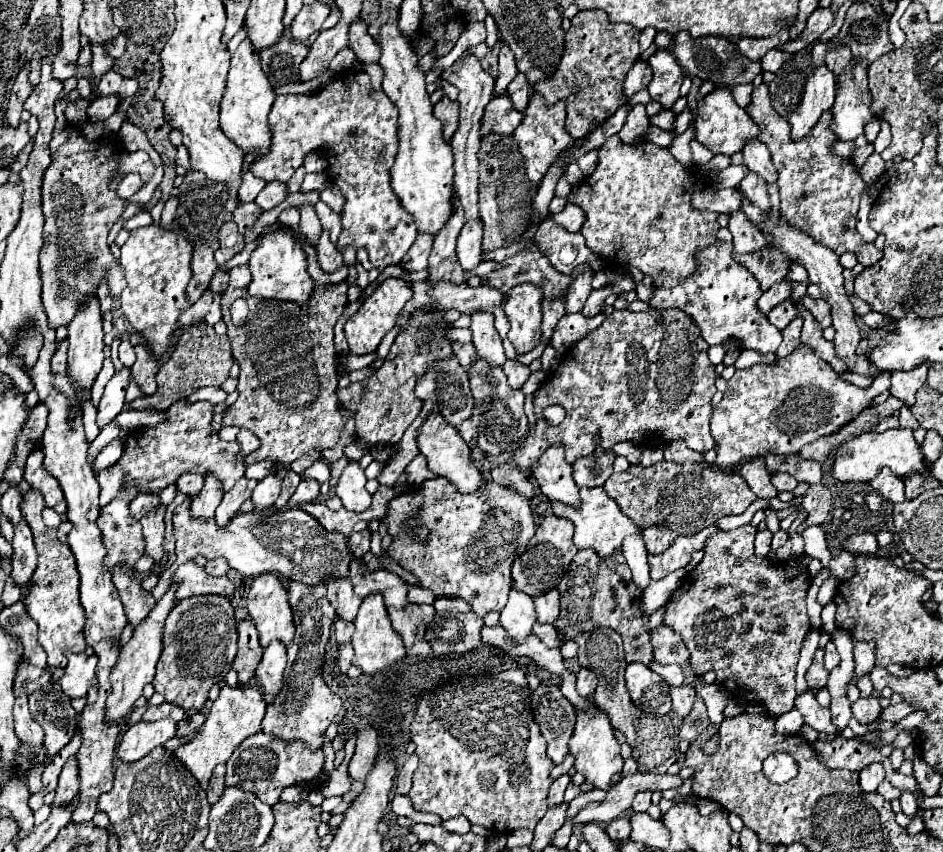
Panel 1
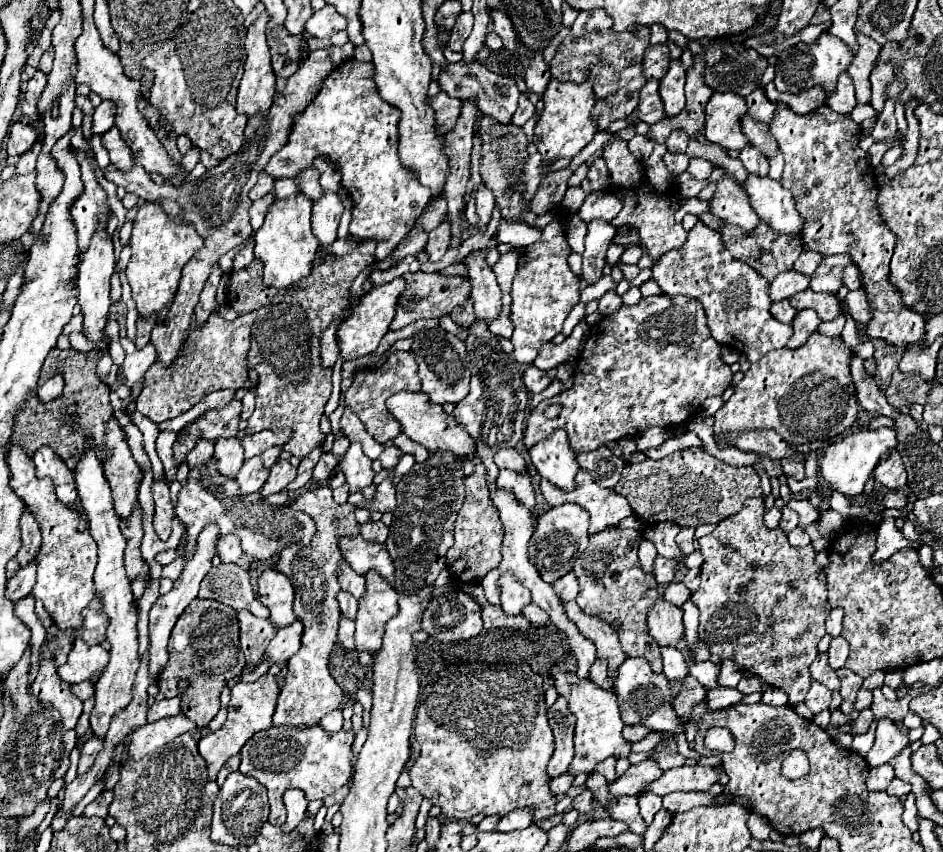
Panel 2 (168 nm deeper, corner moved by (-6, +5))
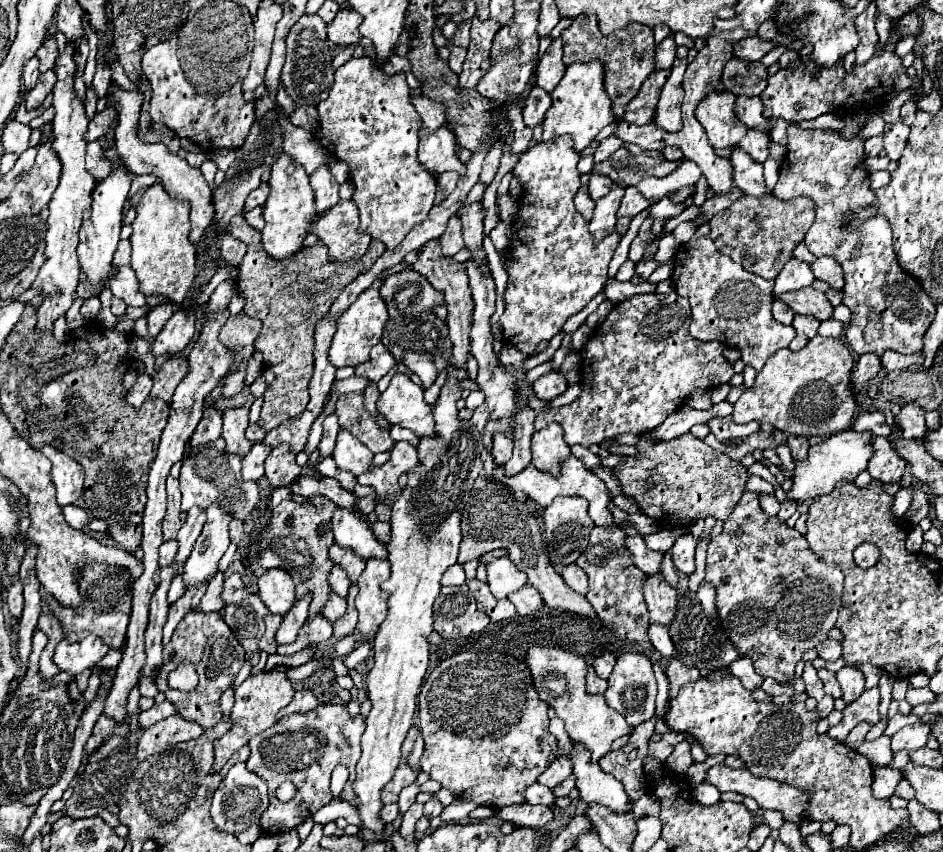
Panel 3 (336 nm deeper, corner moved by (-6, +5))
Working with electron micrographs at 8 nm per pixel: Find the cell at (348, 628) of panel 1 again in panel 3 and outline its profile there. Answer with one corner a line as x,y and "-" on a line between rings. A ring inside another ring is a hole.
334,566
332,568
332,574
330,574
330,586
336,594
340,596
348,596
348,590
350,590
350,582
348,582
348,576
344,574
344,570
340,570
340,566

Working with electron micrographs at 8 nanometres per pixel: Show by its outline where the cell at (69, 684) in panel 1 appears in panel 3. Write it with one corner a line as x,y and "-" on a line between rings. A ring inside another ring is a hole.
94,634
74,644
62,640
54,652
54,664
62,672
80,674
82,670
92,668
106,652
108,652
108,646

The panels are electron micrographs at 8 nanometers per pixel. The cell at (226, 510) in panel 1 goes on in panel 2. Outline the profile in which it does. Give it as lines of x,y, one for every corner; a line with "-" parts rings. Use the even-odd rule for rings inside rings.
250,458
244,462
244,466
240,468
240,472
236,474
236,482
242,490
242,494
252,494
252,492
258,492
264,482
268,478
268,470
264,468
264,462
262,458

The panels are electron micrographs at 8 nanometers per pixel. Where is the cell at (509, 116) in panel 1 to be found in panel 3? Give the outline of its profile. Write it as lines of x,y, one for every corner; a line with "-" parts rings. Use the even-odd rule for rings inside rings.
538,86
530,88
528,98
524,102
524,110
522,110
524,124
530,126
530,128
538,126
544,120
544,114
546,114
546,110
548,110
550,104
552,104
552,100
550,100
550,94
548,92
540,90

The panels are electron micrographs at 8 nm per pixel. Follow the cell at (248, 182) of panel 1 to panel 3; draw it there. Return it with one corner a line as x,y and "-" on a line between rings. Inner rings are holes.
262,182
256,190
252,190
252,192
248,194
248,198
246,198
248,210
252,210
252,208
258,206
258,204
264,204
266,198
268,198
268,194
270,194
270,184
268,184
268,182

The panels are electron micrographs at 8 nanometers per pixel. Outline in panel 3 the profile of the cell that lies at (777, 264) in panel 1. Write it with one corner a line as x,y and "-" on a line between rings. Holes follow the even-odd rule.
740,196
730,208
718,212
710,224
710,236
718,250
742,264
748,272
754,272
766,280
774,280
782,266
792,258
794,248
804,240
806,230
814,222
814,202
810,198
778,200
772,198
748,198

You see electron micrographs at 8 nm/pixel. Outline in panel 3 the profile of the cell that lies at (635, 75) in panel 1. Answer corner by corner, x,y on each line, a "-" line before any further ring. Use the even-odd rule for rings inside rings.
668,36
666,40
662,40
662,42
656,46
656,54
654,54
656,70
670,70
674,58
676,58
676,44
674,44
672,36

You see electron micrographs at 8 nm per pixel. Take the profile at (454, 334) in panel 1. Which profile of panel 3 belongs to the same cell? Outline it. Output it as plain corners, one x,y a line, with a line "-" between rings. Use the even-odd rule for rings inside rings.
378,344
376,348
372,348
372,356
368,362
360,364
356,368
356,376
362,376
362,378
368,378
368,380
374,380
378,382
384,374
388,374
392,368
396,366
396,360
394,356
388,352
388,348
384,344

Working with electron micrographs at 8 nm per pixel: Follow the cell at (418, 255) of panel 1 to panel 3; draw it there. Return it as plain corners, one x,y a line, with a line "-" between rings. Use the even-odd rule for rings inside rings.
452,216
448,220
448,226
444,230
444,234
438,238
440,240
440,246
442,246
442,254
444,256
454,256
458,250
464,248
464,242
462,242
462,226
460,226
460,218
458,216

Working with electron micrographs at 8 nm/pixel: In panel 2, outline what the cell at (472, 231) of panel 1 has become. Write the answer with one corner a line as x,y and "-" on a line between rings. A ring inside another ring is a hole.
480,182
478,190
476,190
476,212
478,212
478,216
480,216
480,224
482,224
482,226
480,226
480,228
472,228
472,226
470,226
470,232
484,232
484,230
486,230
494,206
496,206
496,200
494,200
492,190
488,190
488,188
484,186
484,182

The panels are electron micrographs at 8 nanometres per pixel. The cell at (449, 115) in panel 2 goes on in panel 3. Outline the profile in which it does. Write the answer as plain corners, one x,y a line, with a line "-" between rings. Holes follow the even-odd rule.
412,96
410,102
414,104
422,120
420,136
428,136
430,132
446,126
446,106
442,102
430,100
428,96

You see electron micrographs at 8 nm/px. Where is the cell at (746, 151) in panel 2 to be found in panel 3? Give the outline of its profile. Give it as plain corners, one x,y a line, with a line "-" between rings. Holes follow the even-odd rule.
748,130
748,134
740,140
738,148
744,150
744,152
748,152
752,156
752,160
764,164
766,158
768,158
768,142
770,142
770,138
764,132

